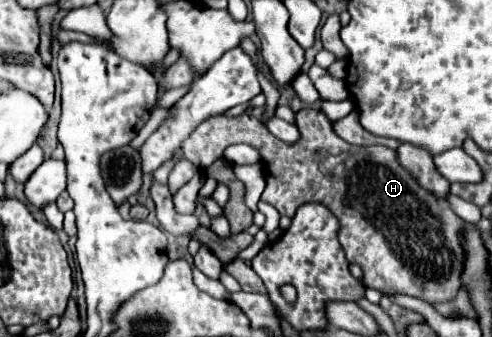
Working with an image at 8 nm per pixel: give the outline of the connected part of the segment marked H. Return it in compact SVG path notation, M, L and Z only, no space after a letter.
M307 107L297 113L297 127L301 131L301 141L297 145L285 145L283 141L275 139L269 129L255 121L253 115L243 113L239 117L225 117L215 115L205 119L193 135L183 141L183 157L189 159L197 169L207 169L213 161L223 157L223 151L235 143L247 143L261 153L263 173L267 179L267 187L261 195L263 201L273 205L281 215L291 217L299 205L317 201L327 205L335 217L339 217L341 233L339 241L347 253L351 263L363 267L363 283L371 289L377 289L385 295L403 293L427 303L445 303L455 299L461 289L461 273L465 265L465 249L461 245L465 221L453 213L447 199L437 199L433 193L423 189L417 179L401 167L397 161L397 153L387 147L355 147L341 137L335 135L331 119L317 107Z

